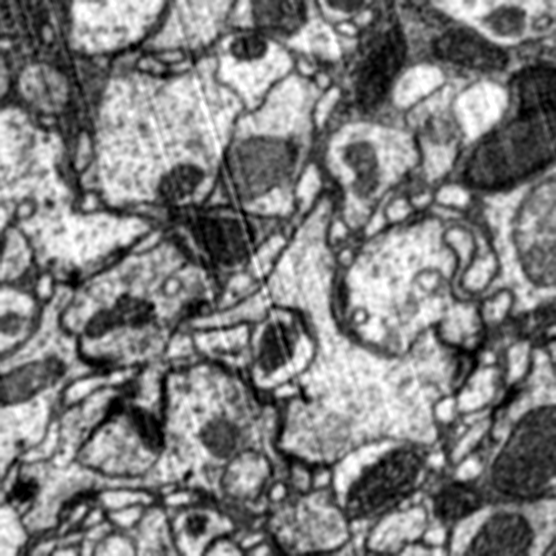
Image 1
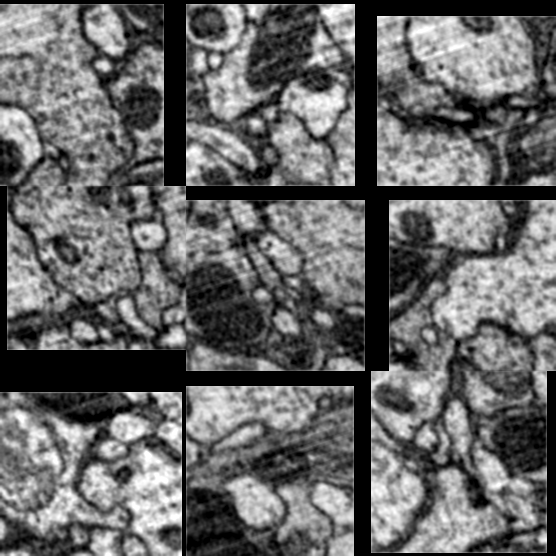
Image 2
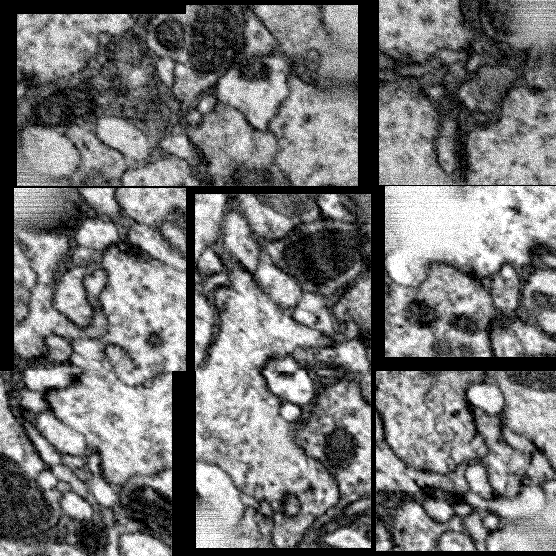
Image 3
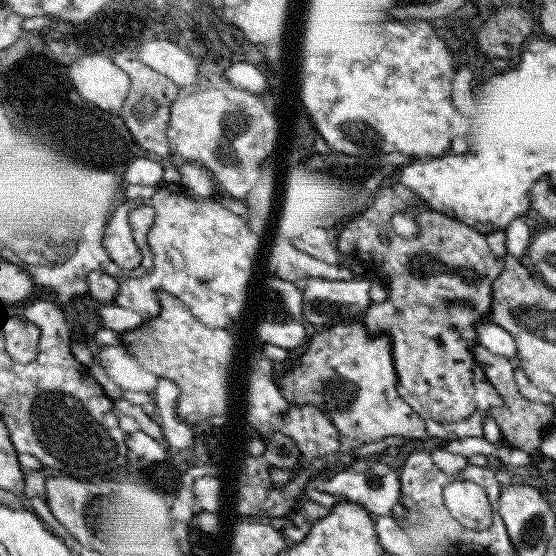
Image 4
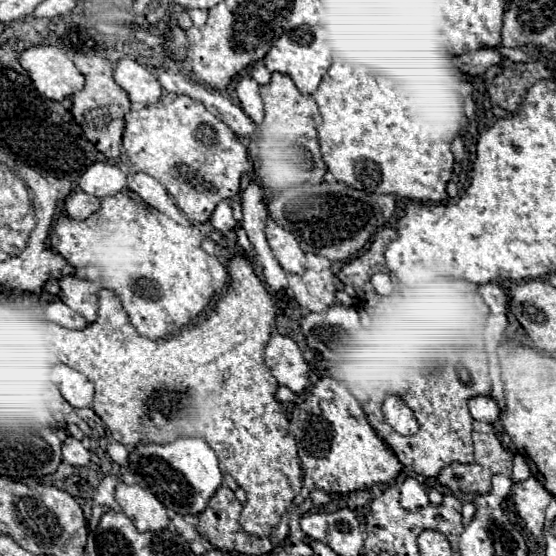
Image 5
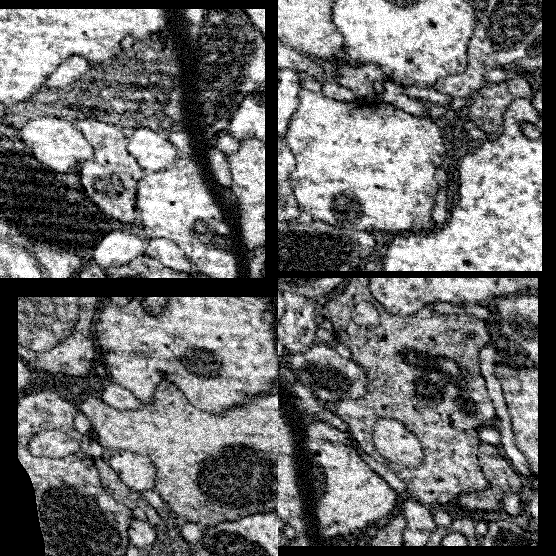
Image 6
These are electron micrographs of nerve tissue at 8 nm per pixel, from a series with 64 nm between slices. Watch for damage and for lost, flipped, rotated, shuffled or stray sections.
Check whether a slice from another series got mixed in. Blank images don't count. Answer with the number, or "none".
none

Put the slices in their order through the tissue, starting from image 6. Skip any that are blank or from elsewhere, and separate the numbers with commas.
6, 5, 2, 3, 4, 1

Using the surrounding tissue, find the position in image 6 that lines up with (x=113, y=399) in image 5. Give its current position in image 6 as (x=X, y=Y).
(x=178, y=476)

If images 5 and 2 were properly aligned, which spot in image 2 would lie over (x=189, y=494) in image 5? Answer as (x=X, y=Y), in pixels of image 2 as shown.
(x=12, y=167)

